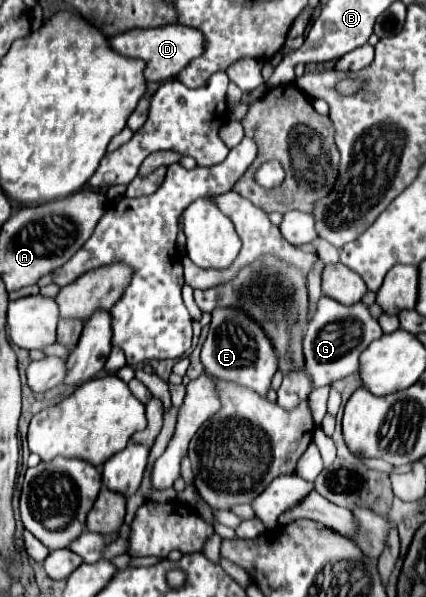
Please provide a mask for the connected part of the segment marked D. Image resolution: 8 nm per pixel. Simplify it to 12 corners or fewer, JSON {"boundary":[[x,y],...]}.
{"boundary":[[185,24],[135,28],[111,38],[145,60],[147,82],[173,80],[205,50]]}

